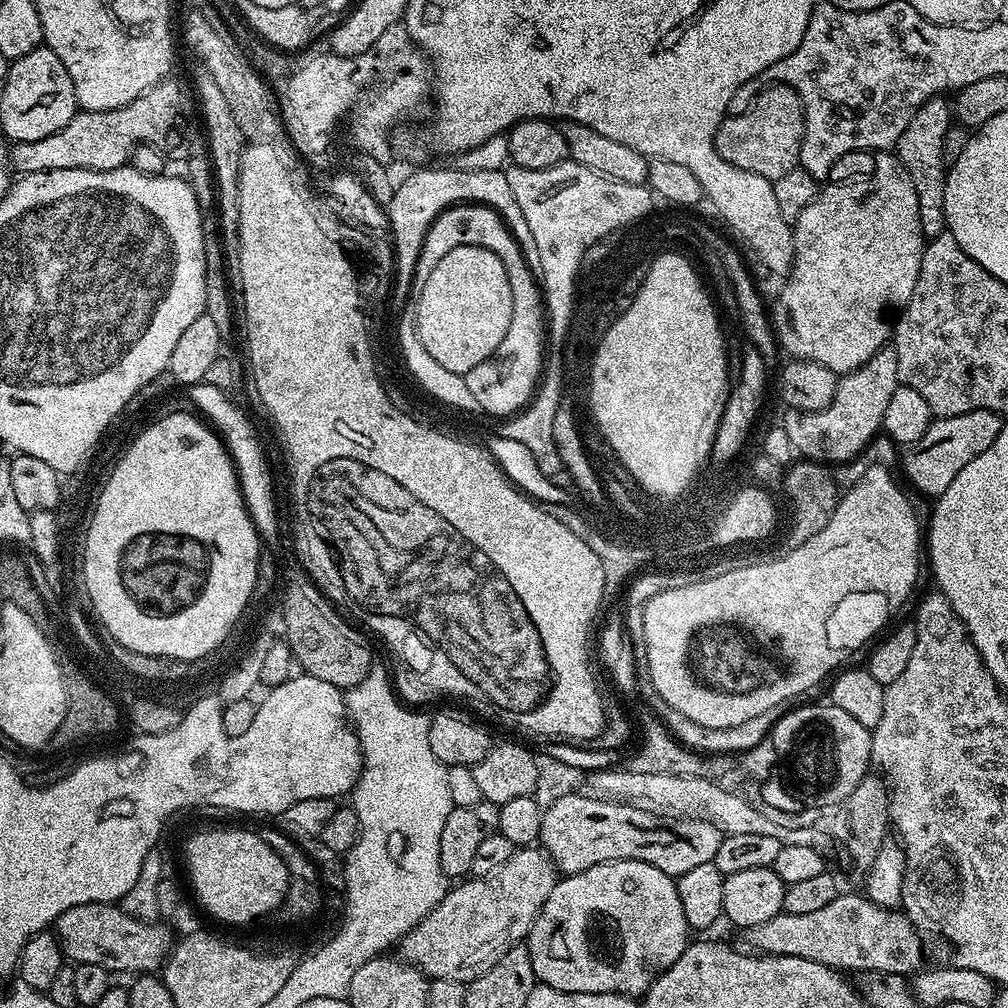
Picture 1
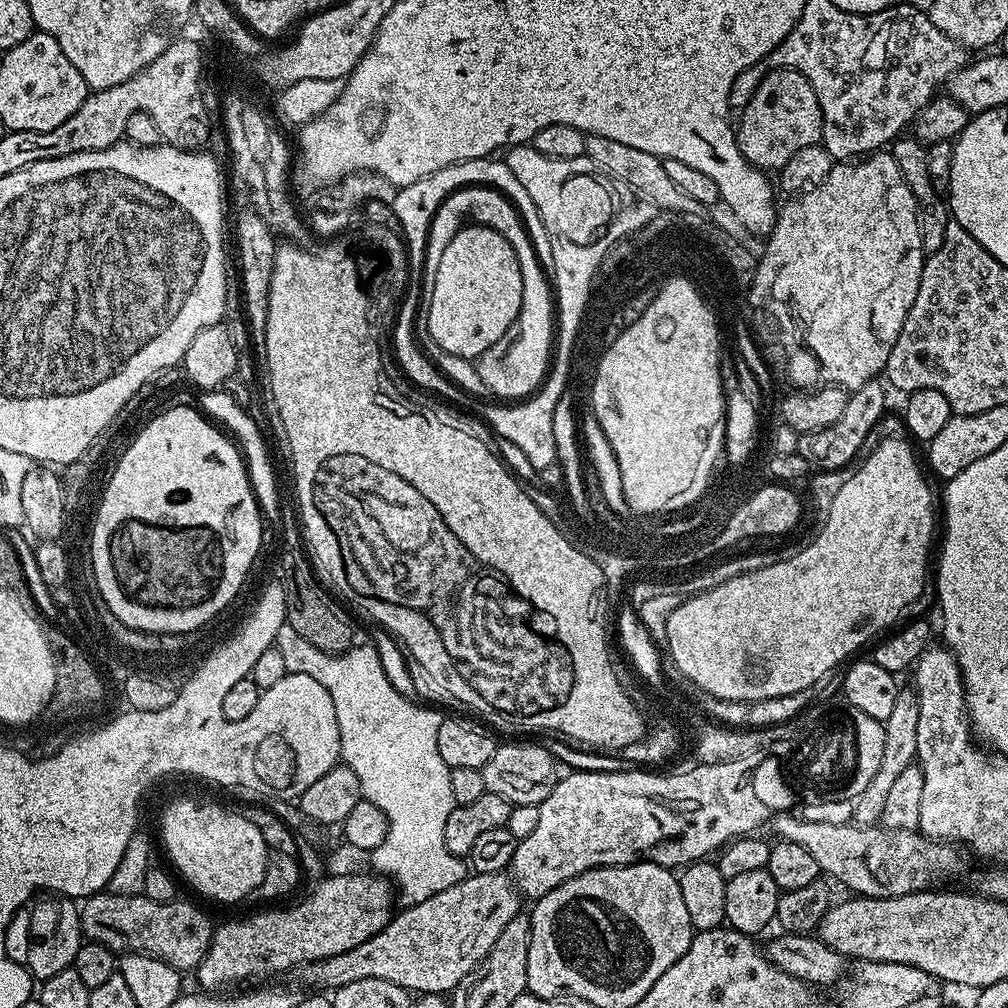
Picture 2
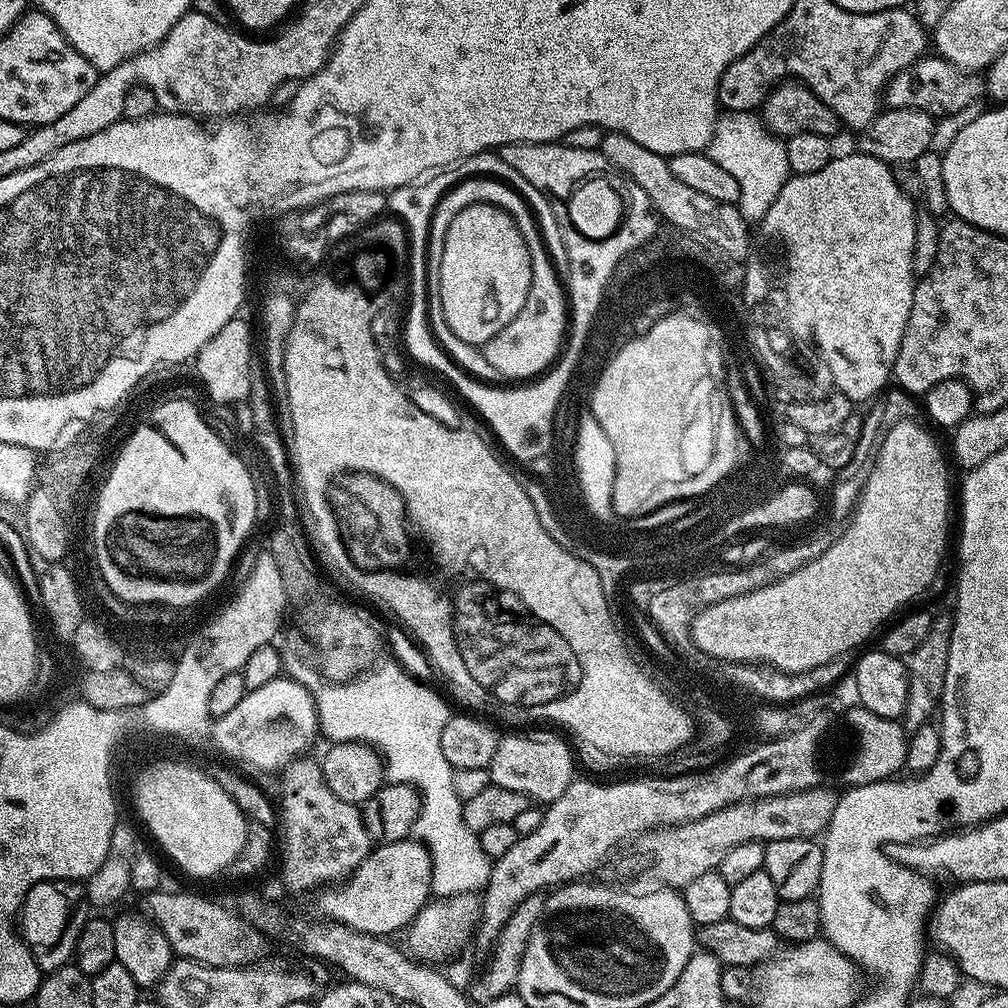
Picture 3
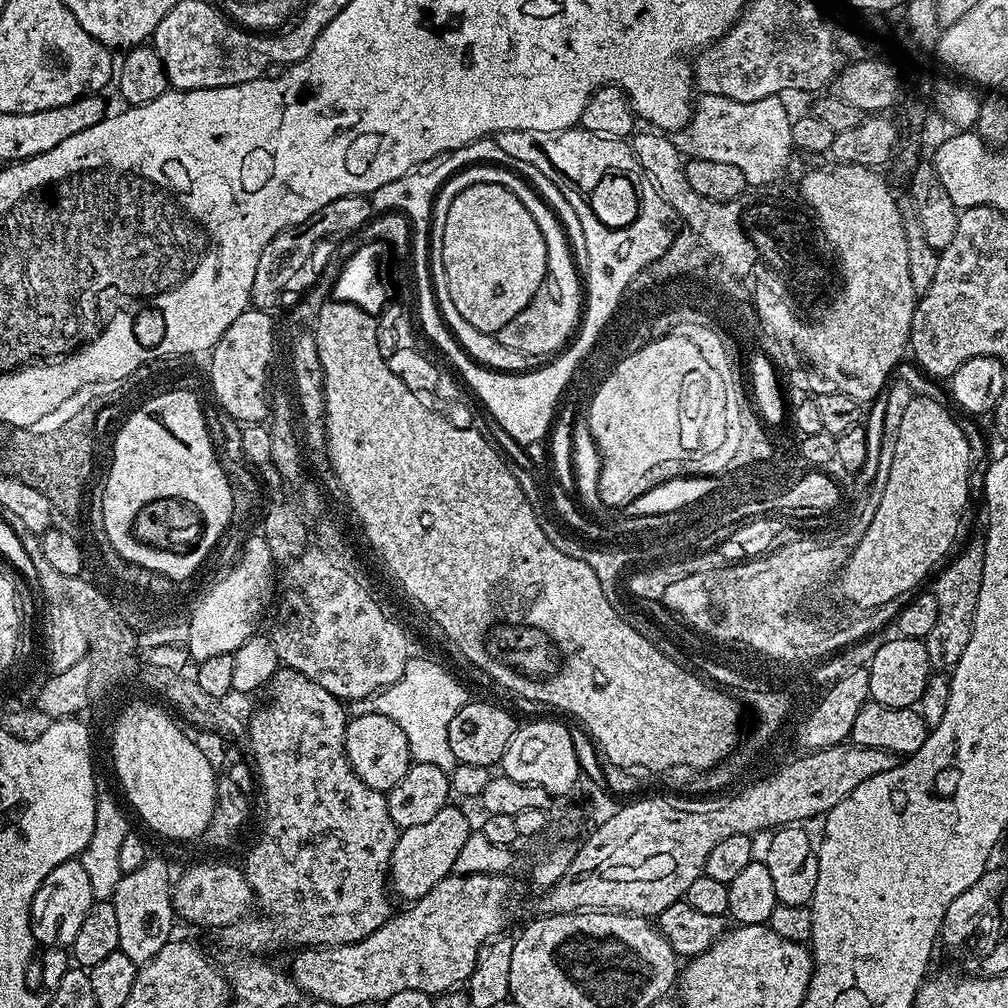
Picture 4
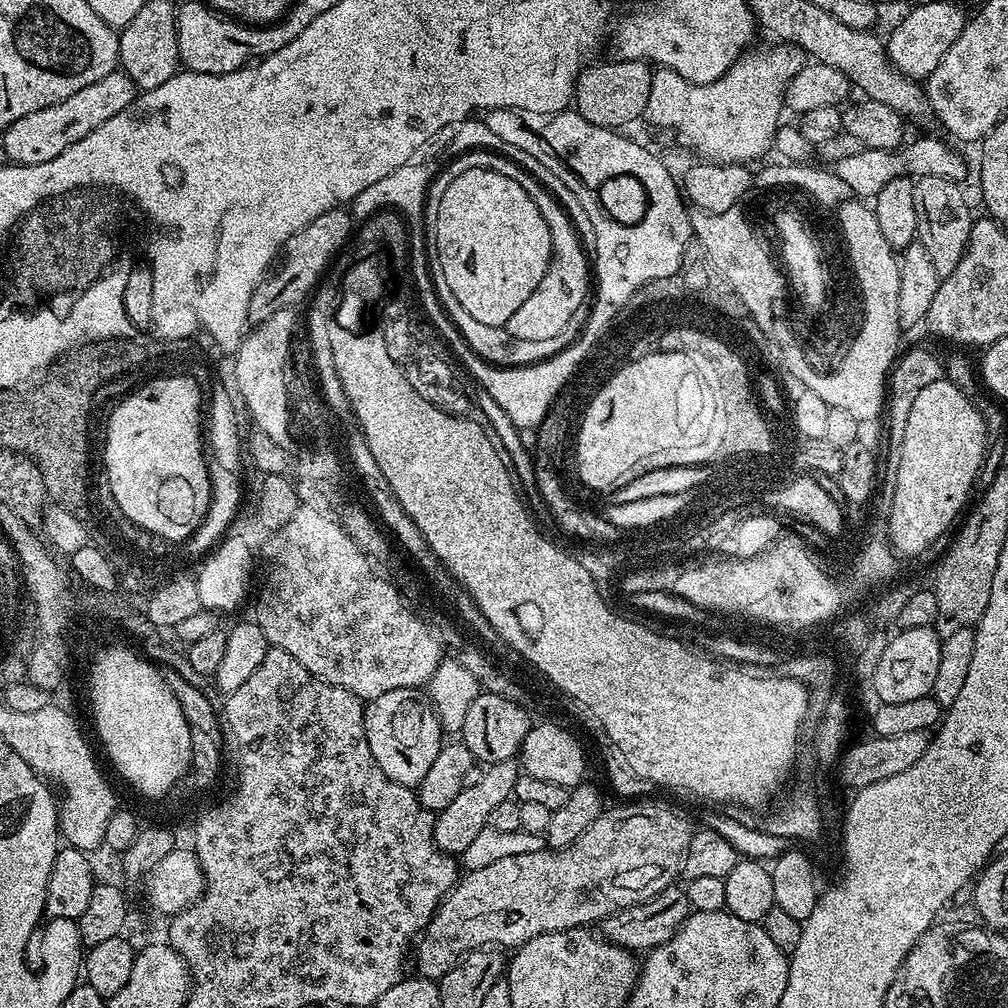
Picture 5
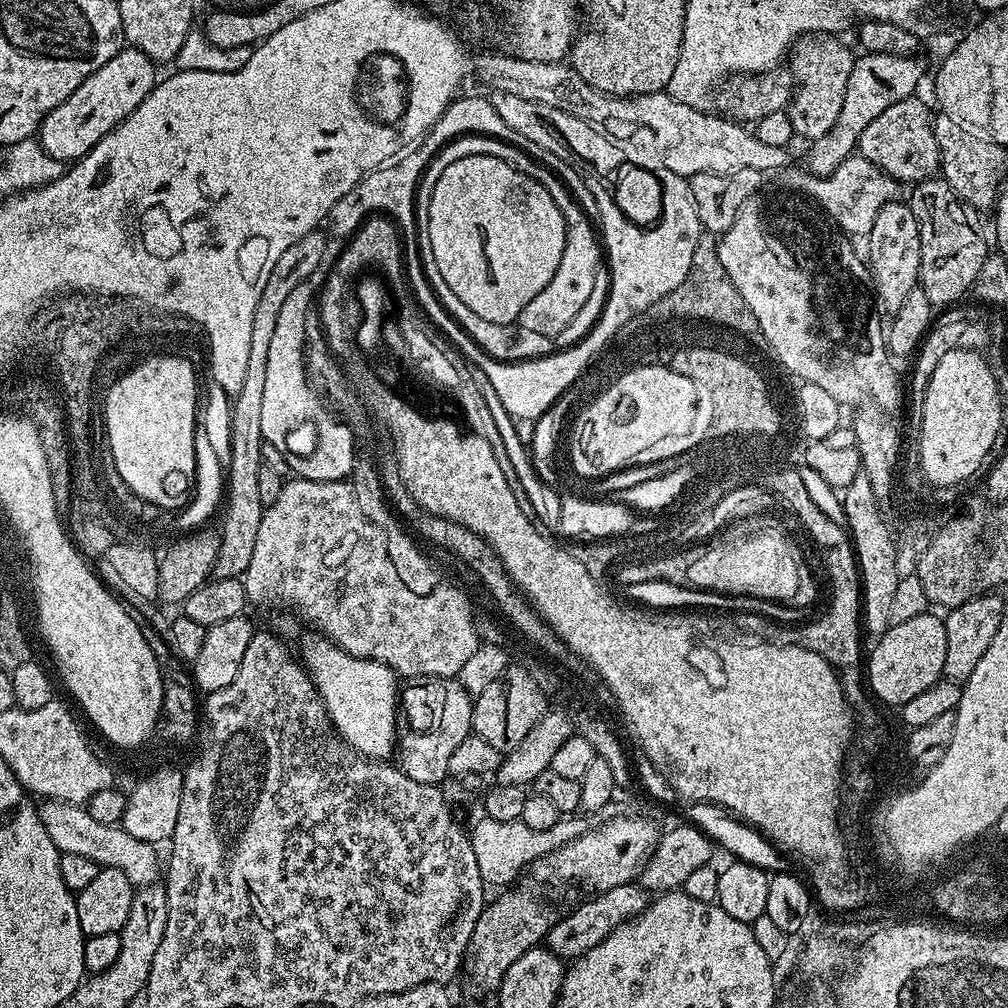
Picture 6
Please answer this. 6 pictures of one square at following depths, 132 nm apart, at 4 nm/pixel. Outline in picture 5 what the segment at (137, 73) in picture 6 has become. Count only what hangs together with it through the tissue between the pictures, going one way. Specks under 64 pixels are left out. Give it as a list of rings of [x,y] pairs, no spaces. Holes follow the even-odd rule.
[[[123,70],[106,74],[106,78],[98,78],[98,82],[78,90],[78,94],[70,94],[70,98],[62,98],[62,102],[54,102],[54,106],[34,110],[34,114],[26,114],[18,118],[18,122],[3,129],[4,152],[8,155],[7,159],[14,164],[50,162],[50,158],[58,158],[62,150],[74,146],[74,142],[98,130],[102,122],[110,122],[114,114],[122,114],[122,110],[129,108],[137,95],[138,90],[134,82]]]

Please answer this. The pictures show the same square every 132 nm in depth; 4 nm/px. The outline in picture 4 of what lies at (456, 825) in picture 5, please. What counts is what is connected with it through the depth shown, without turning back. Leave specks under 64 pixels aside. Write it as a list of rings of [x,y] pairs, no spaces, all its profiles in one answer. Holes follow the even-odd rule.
[[[449,806],[438,810],[430,822],[422,822],[422,826],[410,826],[403,829],[396,837],[396,849],[390,865],[390,888],[404,902],[421,900],[442,878],[453,875],[458,854],[462,854],[462,846],[474,834],[474,824],[460,808]]]

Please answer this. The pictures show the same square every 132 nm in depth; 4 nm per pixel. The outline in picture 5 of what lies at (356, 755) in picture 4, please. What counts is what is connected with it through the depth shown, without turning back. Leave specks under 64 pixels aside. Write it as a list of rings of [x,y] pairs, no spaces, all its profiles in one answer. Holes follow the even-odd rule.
[[[403,688],[402,690],[390,690],[386,694],[378,694],[378,698],[367,701],[364,704],[364,729],[366,730],[366,742],[370,746],[370,754],[374,754],[374,762],[382,766],[382,774],[386,774],[394,782],[418,786],[422,778],[426,778],[426,770],[430,770],[434,758],[438,758],[442,747],[442,729],[440,717],[431,703],[423,699],[415,700],[418,695],[415,688]]]

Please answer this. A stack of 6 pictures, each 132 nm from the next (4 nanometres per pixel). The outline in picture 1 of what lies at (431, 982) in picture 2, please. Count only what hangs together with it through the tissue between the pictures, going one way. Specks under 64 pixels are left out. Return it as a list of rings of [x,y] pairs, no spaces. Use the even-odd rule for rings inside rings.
[[[543,847],[515,849],[510,862],[498,866],[498,870],[490,873],[487,878],[468,878],[457,883],[460,884],[457,888],[455,885],[449,890],[442,898],[442,902],[438,902],[438,906],[434,906],[434,910],[430,910],[430,914],[422,918],[422,922],[415,924],[407,934],[400,937],[399,955],[432,980],[450,978],[461,982],[474,981],[482,974],[486,974],[486,970],[490,970],[490,966],[494,966],[494,962],[498,962],[498,958],[502,958],[506,950],[527,941],[532,923],[542,910],[546,898],[550,898],[550,890],[554,890],[557,879],[558,869]]]

